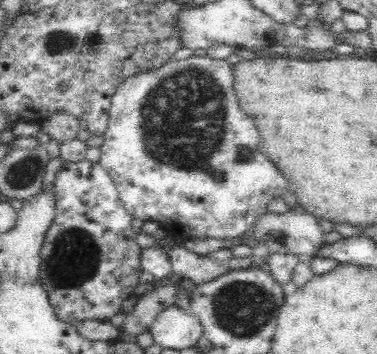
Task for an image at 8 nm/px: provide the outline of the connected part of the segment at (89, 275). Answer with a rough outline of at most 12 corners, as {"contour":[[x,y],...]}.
{"contour":[[62,159],[40,281],[62,321],[108,321],[141,271],[100,163]]}

